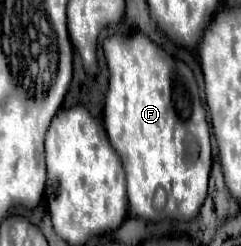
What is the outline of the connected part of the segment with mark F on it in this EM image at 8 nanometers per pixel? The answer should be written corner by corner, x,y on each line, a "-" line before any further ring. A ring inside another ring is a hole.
133,29
131,33
111,35
103,43
103,53
109,69
103,123
127,175
129,213
149,221
157,221
157,215
169,215
173,219
193,219
207,195
207,181
211,173
209,125
199,99
199,87
193,71
189,69
189,65
163,51
139,29
-
157,187
163,187
167,193
167,205
163,209
153,207
153,195

